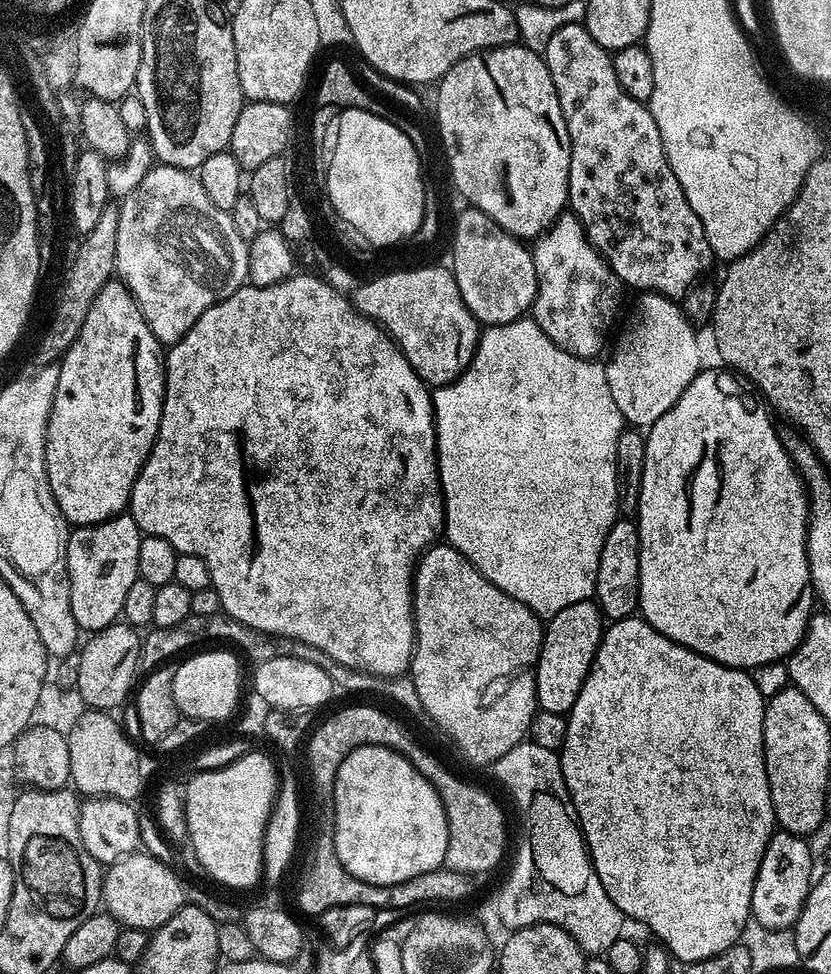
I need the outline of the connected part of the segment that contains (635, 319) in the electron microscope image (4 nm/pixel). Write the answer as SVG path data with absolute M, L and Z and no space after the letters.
M657 292L641 293L638 298L605 368L610 394L625 423L649 428L674 406L704 362L695 325L675 299Z

